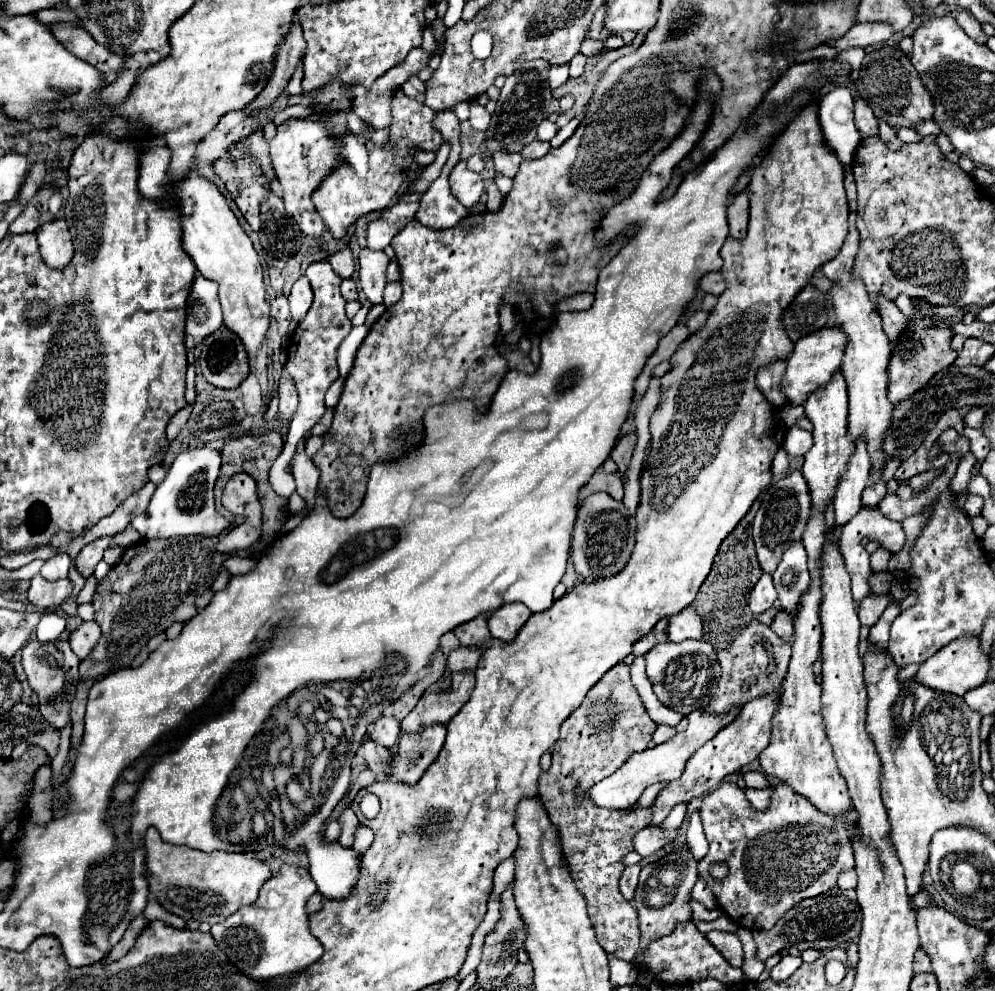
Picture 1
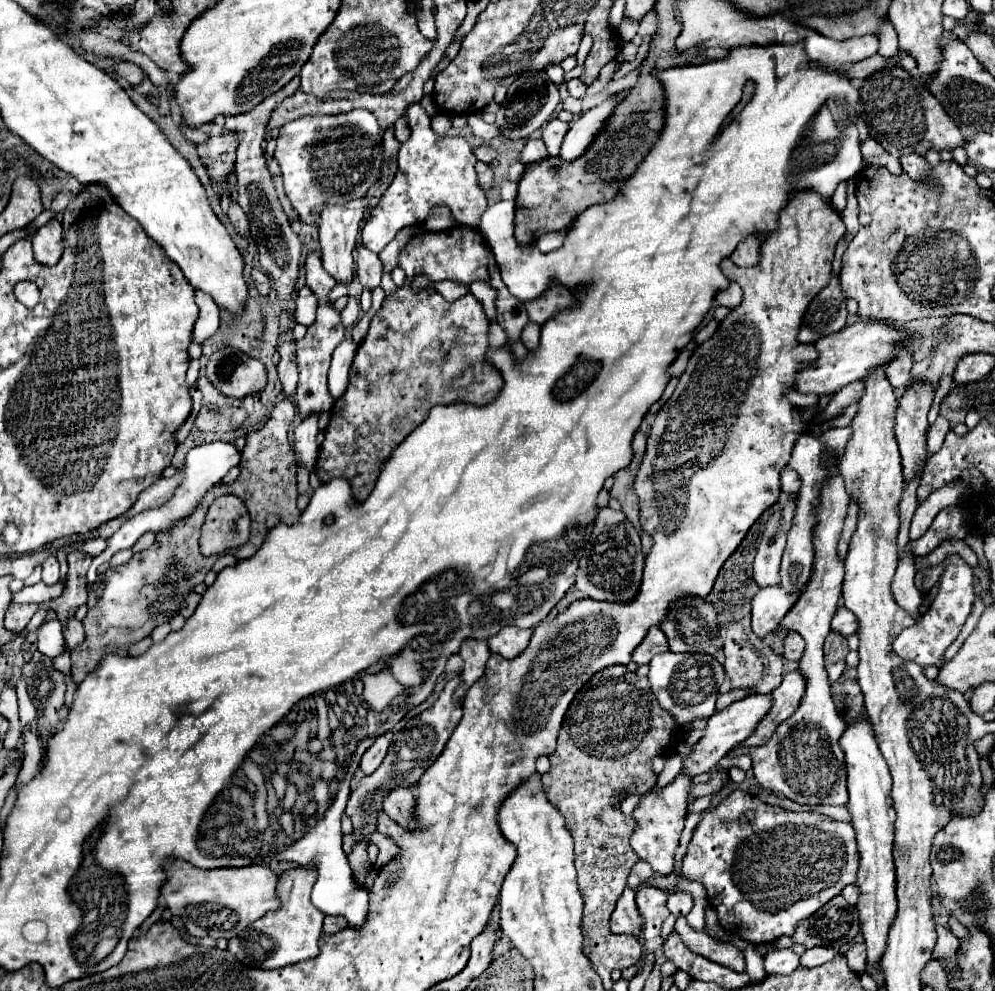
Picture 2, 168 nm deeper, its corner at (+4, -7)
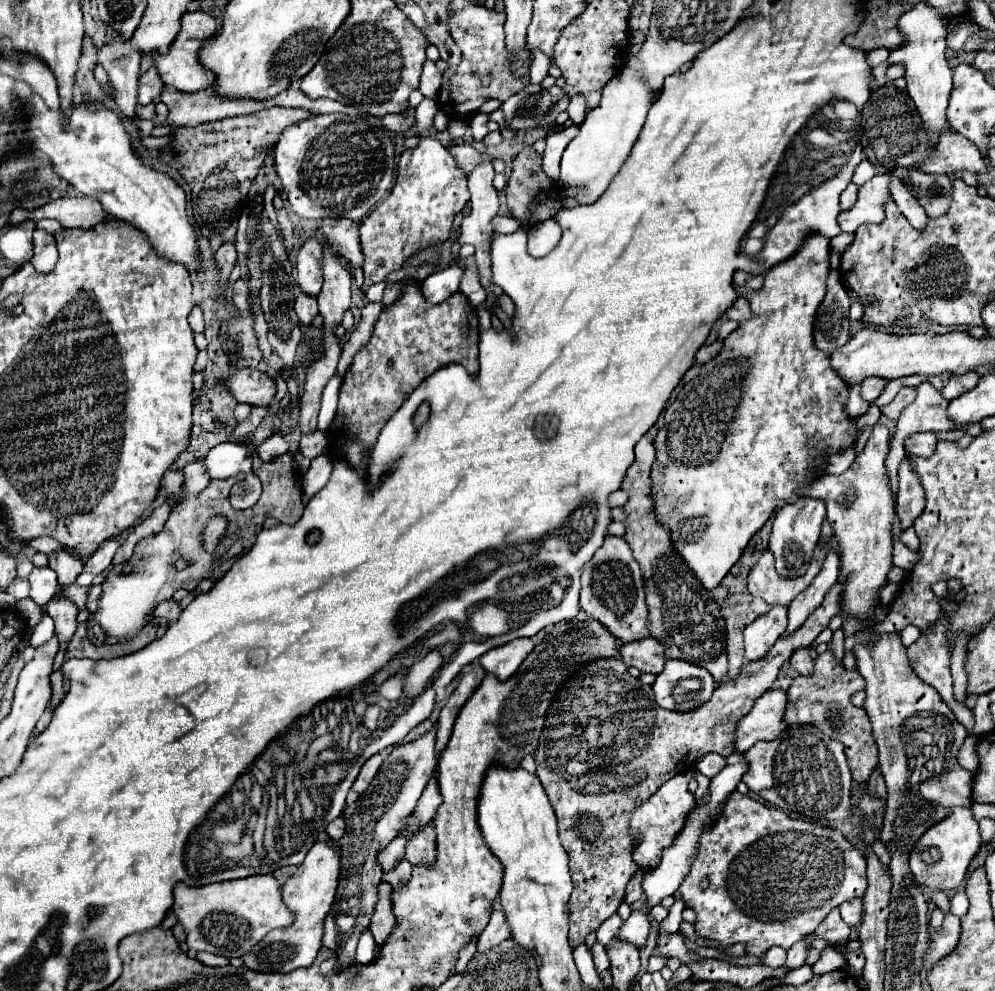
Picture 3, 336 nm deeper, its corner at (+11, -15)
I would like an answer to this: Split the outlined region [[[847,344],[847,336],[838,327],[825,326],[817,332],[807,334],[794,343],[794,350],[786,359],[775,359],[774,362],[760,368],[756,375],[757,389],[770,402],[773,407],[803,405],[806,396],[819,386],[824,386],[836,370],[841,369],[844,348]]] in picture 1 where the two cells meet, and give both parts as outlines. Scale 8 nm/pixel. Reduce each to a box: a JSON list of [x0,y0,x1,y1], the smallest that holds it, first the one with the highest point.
[[780,326,847,406],[756,359,787,409]]

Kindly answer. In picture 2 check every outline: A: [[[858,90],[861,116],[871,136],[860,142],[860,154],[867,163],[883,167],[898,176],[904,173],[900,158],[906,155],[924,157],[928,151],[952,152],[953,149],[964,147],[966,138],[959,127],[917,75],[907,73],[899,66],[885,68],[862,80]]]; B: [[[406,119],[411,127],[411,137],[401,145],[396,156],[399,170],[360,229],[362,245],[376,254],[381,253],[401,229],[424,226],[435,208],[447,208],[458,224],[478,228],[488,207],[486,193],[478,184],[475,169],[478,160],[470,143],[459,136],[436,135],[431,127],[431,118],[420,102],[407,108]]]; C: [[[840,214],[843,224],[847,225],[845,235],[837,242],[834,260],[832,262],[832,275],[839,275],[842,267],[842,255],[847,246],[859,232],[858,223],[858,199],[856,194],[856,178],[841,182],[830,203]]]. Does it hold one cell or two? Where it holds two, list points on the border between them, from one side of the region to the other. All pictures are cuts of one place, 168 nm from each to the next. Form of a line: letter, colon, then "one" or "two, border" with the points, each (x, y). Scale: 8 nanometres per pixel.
A: two, border (871, 138), (876, 140), (888, 152), (899, 158)
B: one
C: two, border (848, 181), (846, 183), (846, 205), (840, 214)

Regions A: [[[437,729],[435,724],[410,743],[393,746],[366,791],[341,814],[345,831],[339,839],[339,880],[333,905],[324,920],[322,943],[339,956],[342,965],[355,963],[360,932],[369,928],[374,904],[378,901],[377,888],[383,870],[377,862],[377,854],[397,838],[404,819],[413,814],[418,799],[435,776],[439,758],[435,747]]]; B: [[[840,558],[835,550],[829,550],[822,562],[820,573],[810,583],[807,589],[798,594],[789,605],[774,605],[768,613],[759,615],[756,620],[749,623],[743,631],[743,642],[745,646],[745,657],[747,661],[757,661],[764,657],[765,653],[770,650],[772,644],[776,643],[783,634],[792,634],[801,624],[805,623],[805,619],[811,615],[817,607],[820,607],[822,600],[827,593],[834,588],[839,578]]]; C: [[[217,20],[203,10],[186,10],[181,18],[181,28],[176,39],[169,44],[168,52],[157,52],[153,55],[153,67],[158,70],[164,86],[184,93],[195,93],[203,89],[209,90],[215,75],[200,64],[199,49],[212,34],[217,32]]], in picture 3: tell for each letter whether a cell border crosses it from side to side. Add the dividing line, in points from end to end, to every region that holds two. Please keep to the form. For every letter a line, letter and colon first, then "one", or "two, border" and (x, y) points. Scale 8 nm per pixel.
A: one
B: two, border (787, 606), (787, 625), (783, 631), (784, 633)
C: one

